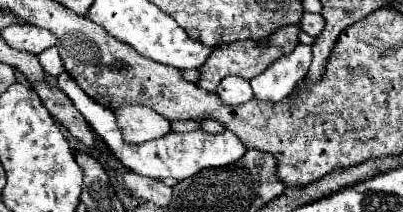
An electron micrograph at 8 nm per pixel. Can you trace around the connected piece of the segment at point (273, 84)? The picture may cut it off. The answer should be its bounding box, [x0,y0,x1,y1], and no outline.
[250,44,312,102]

